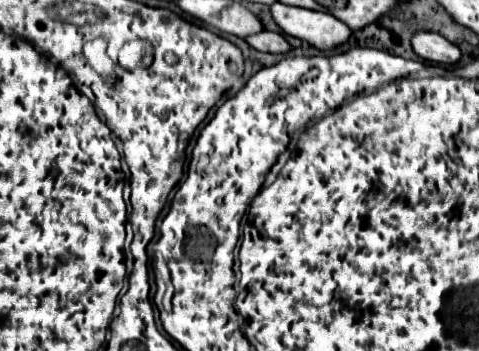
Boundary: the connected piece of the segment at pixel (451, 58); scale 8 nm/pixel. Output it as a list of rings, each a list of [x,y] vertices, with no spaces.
[[[418,32],[412,36],[412,48],[420,58],[438,64],[456,64],[462,58],[460,48],[436,32]]]

